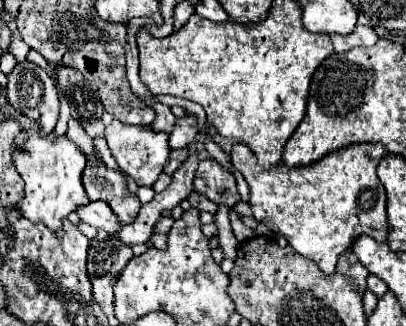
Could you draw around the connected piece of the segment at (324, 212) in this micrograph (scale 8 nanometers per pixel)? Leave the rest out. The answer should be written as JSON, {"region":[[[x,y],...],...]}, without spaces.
{"region":[[[239,143],[231,151],[231,161],[249,185],[253,217],[273,233],[283,235],[299,255],[313,259],[323,273],[333,275],[339,255],[351,249],[357,237],[369,235],[379,243],[387,243],[385,189],[375,173],[385,153],[387,149],[381,143],[349,145],[309,167],[287,169],[279,163],[279,167],[263,171],[253,151]]]}

